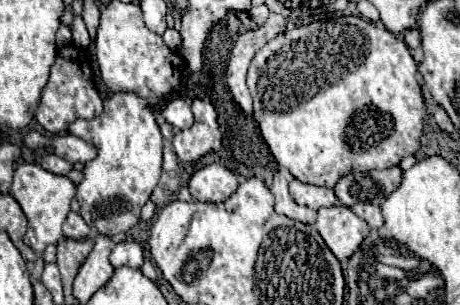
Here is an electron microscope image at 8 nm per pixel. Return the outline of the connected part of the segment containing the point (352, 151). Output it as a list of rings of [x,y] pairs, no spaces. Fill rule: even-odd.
[[[334,17],[334,23],[310,23],[306,27],[296,27],[290,29],[282,35],[278,35],[276,39],[268,41],[252,59],[250,69],[248,69],[248,89],[252,91],[252,99],[254,99],[254,119],[258,121],[260,133],[264,137],[264,141],[268,143],[272,155],[276,157],[278,165],[286,167],[298,181],[302,183],[312,183],[312,185],[322,185],[322,187],[334,187],[336,181],[342,175],[348,173],[364,173],[364,171],[372,171],[372,169],[388,169],[400,163],[402,157],[406,155],[414,155],[420,149],[420,135],[424,129],[424,99],[422,99],[422,91],[420,85],[416,81],[416,61],[412,59],[408,45],[404,43],[404,39],[396,37],[394,33],[390,33],[384,27],[378,27],[362,17]],[[292,45],[304,45],[304,49],[298,49],[298,53],[292,49]]]

